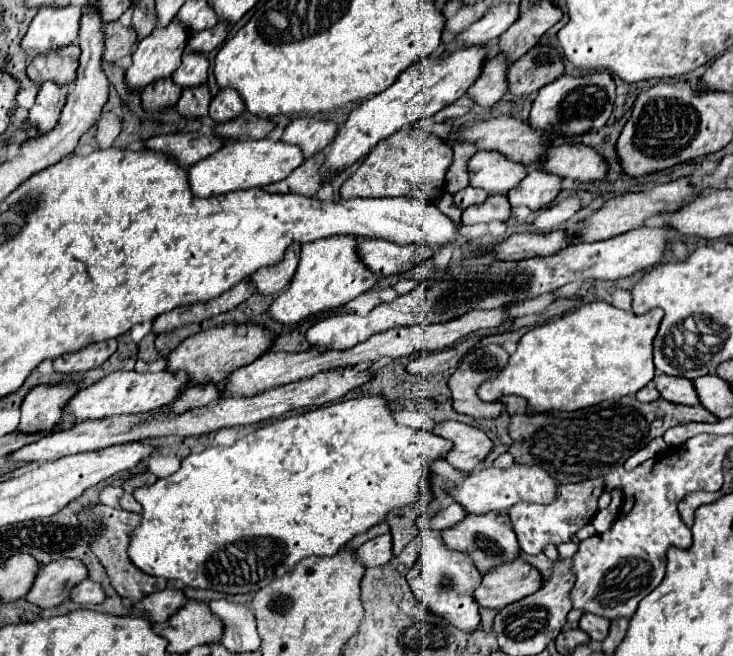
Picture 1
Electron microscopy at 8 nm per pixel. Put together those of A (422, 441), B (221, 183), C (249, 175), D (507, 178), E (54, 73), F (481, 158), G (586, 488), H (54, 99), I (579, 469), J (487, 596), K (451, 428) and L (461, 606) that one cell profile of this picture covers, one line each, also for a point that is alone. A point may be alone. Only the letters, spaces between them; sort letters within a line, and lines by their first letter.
A
B C
D F
E
G
H
I
J
K
L

